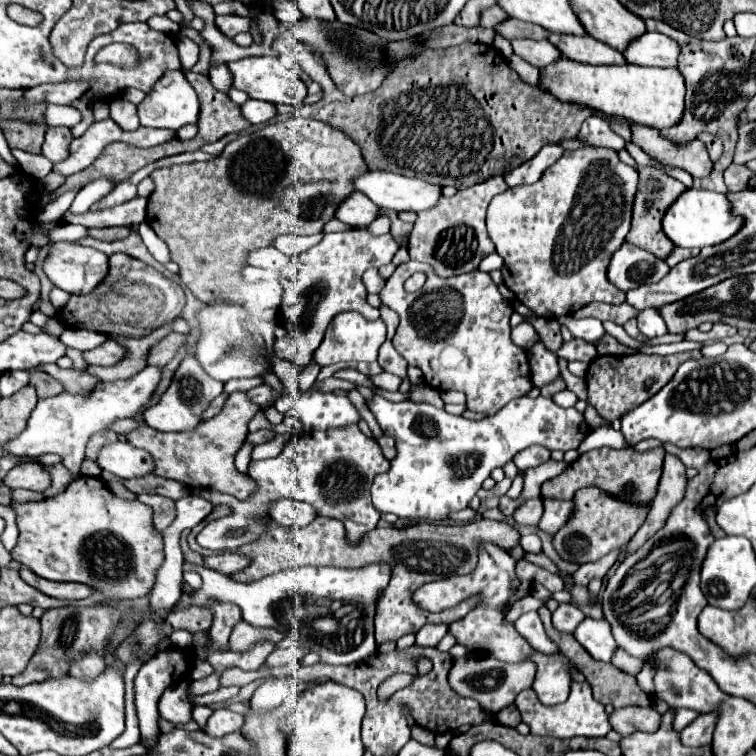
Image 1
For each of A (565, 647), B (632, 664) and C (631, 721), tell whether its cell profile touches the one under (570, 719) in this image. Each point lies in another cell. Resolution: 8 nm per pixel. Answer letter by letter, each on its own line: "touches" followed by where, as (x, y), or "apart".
A: touches (593, 695)
B: apart
C: touches (609, 723)

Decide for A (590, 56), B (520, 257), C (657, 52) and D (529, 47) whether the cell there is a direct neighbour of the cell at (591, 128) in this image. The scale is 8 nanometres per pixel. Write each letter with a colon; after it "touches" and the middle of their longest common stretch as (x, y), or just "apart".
A: apart
B: touches (602, 146)
C: apart
D: apart

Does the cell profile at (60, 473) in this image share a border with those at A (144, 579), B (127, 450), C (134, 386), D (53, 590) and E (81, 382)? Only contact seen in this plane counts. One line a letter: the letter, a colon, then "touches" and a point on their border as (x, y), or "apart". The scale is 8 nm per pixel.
A: touches (63, 491)
B: apart
C: touches (68, 469)
D: apart
E: apart

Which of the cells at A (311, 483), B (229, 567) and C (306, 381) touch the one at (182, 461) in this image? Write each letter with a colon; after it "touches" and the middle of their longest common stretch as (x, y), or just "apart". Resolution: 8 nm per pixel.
A: touches (232, 494)
B: apart
C: apart

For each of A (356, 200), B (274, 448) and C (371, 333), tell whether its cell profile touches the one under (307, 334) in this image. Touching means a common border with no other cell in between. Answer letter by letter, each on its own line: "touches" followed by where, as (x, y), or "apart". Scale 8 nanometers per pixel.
A: touches (356, 227)
B: apart
C: touches (331, 321)

